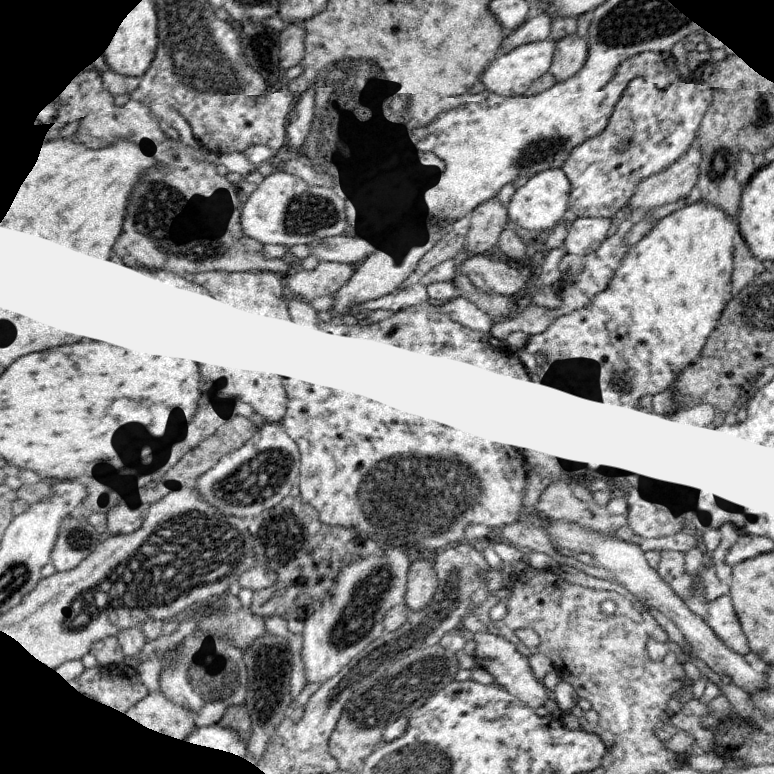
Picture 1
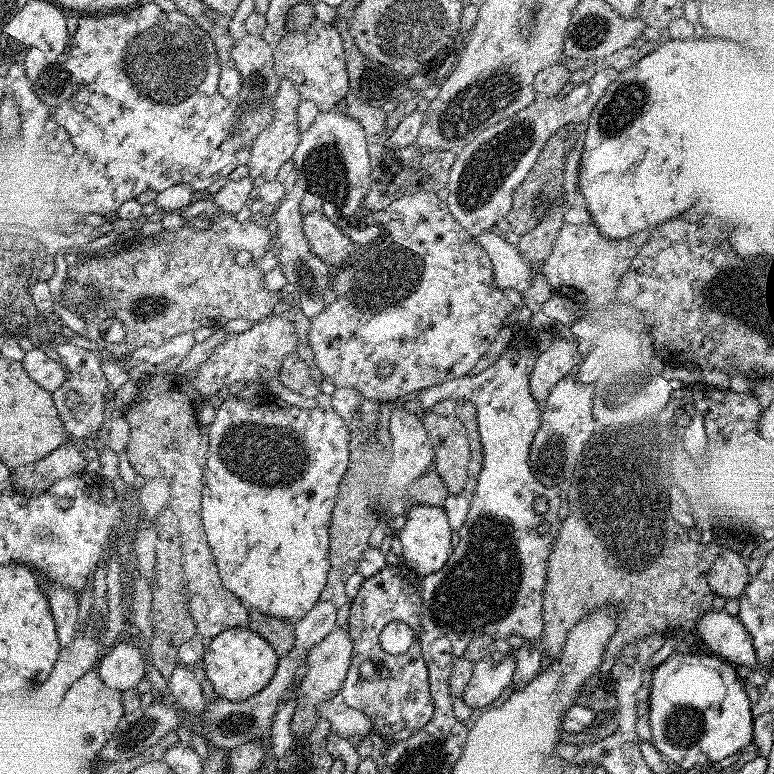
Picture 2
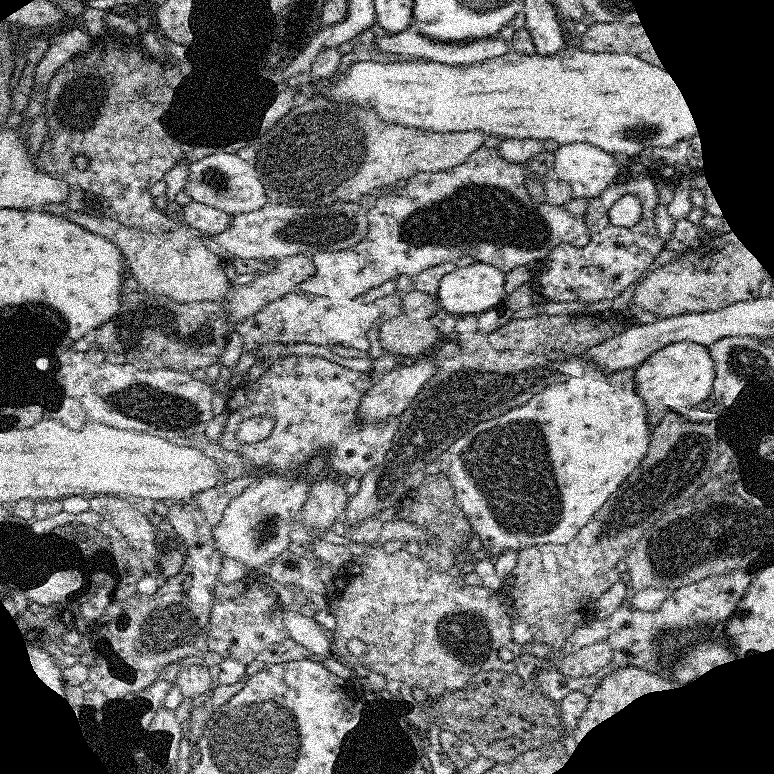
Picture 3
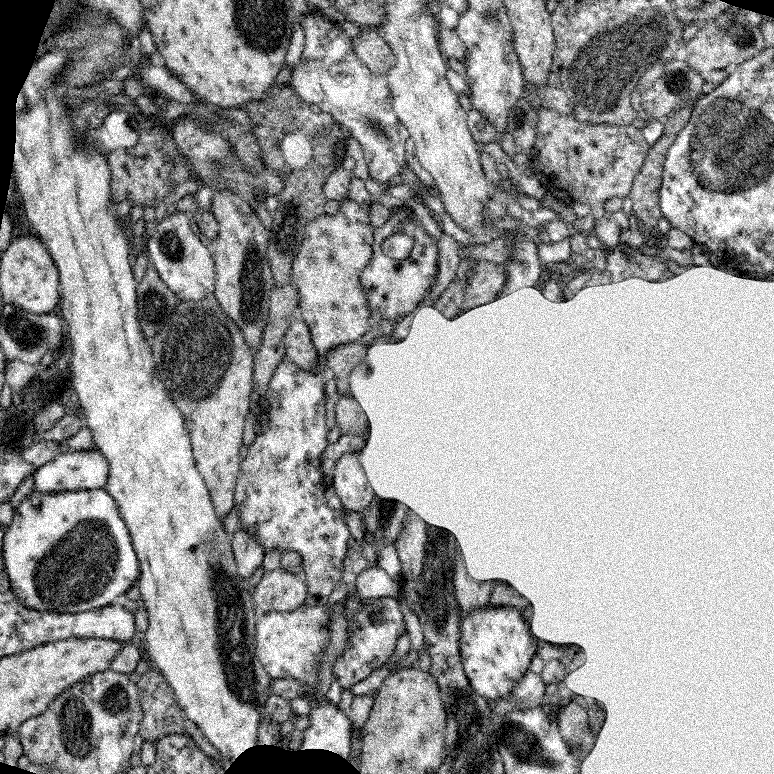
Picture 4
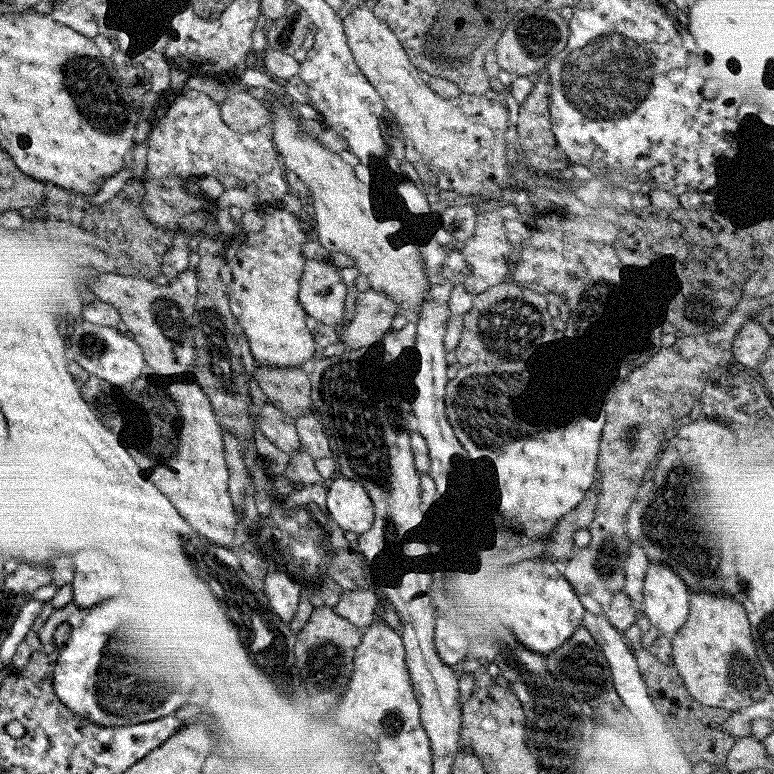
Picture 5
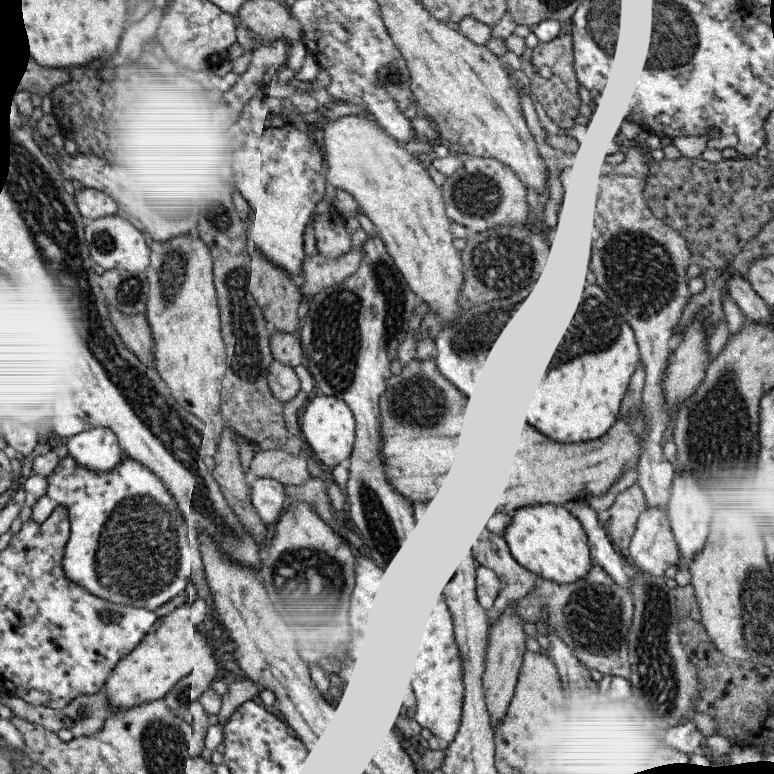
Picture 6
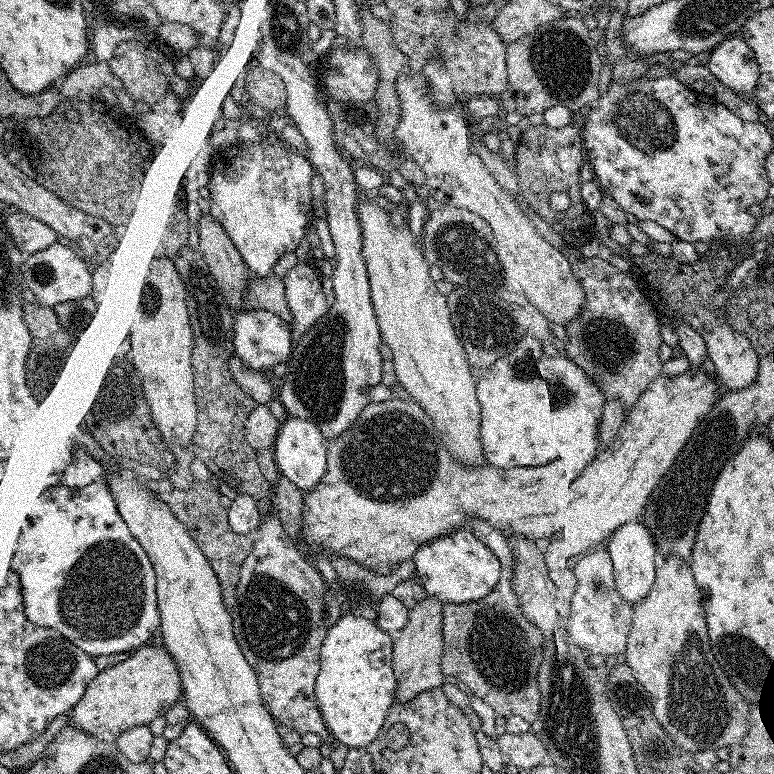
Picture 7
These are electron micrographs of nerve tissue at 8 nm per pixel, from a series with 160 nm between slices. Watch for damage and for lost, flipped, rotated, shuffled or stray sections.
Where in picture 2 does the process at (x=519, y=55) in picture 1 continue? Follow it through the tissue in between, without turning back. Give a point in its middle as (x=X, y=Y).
(x=488, y=681)

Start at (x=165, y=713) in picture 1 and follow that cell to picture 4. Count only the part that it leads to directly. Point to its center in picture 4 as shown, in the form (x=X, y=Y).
(x=534, y=43)

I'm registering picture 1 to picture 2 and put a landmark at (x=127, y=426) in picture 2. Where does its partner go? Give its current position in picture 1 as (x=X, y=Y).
(x=693, y=536)

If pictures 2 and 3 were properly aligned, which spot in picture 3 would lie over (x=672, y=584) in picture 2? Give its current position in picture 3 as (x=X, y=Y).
(x=385, y=52)

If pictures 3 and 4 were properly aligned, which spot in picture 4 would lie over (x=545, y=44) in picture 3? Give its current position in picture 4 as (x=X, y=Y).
(x=142, y=623)

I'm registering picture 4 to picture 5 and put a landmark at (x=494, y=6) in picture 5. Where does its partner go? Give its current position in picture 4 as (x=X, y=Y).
(x=654, y=49)

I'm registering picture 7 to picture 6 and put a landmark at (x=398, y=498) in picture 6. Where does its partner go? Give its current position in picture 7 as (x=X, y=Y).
(x=372, y=546)

